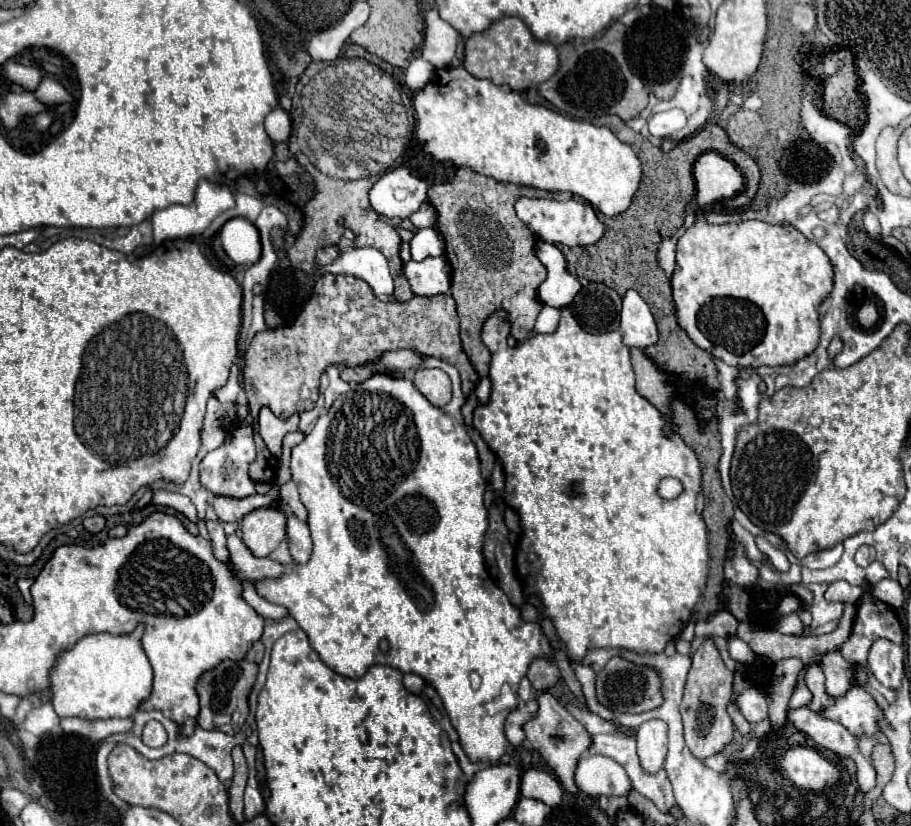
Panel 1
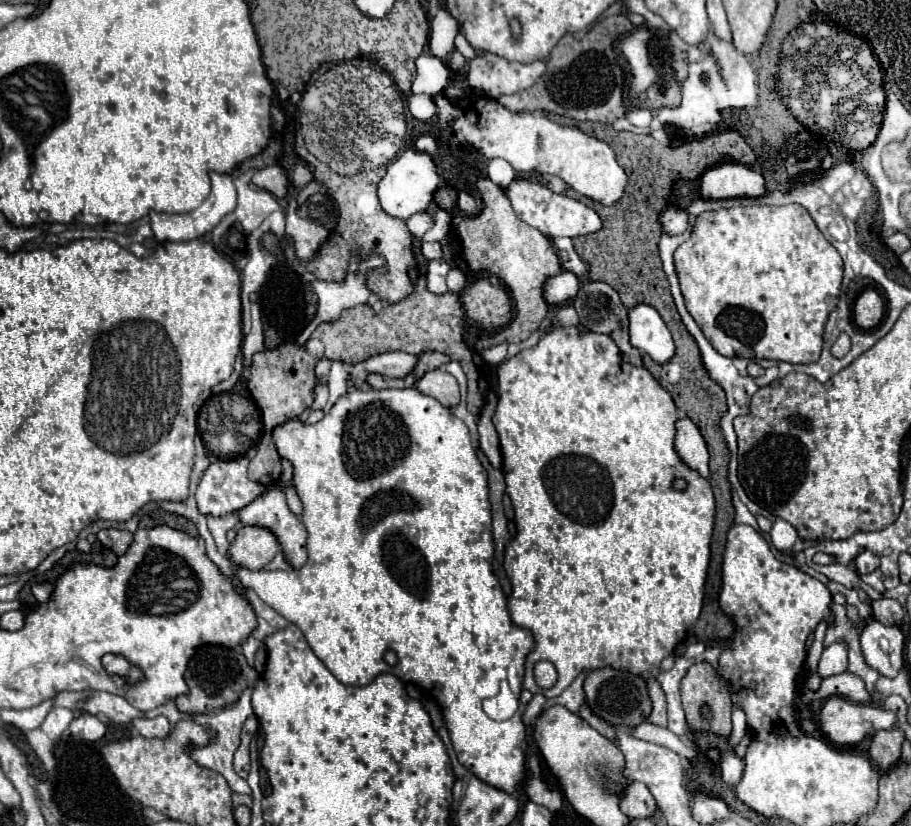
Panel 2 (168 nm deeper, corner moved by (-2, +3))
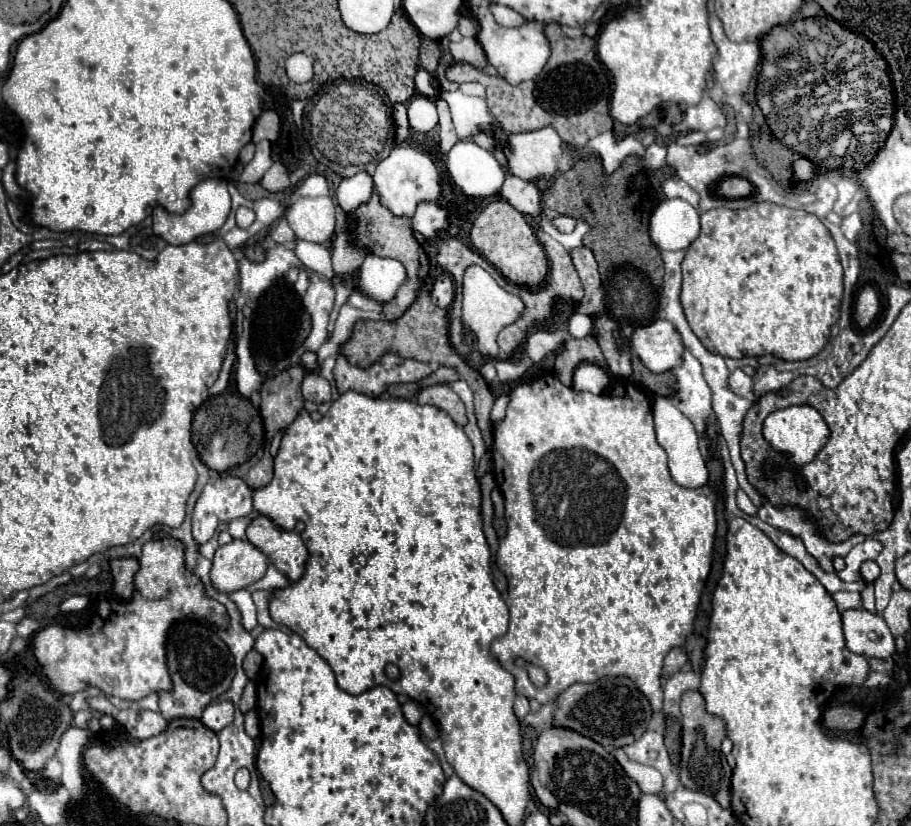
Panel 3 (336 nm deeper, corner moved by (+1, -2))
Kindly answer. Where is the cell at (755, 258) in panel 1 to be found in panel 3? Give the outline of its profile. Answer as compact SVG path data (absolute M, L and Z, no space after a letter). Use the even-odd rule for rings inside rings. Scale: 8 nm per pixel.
M755 203L749 209L711 209L701 215L701 233L687 247L681 263L681 305L691 331L715 355L741 359L775 355L785 361L803 361L817 355L829 329L839 319L843 295L843 267L827 227L803 209L773 203Z

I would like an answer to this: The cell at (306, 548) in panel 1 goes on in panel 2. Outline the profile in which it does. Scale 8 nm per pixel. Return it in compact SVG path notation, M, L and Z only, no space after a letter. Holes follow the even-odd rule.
M274 486L266 488L264 494L260 494L250 506L246 506L246 508L242 508L242 510L238 512L238 518L240 518L246 526L262 526L262 528L268 528L268 530L276 536L276 540L278 540L278 544L280 544L280 548L282 548L282 552L284 552L286 562L288 562L292 568L302 568L302 566L304 566L304 562L306 562L306 558L308 558L308 556L306 556L306 528L304 528L304 524L290 512L290 508L288 508L288 504L286 504L284 492L280 492L280 490L274 488Z

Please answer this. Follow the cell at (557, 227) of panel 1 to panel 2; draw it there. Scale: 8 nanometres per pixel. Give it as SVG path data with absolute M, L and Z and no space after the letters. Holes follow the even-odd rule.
M514 178L510 182L510 186L506 188L506 196L512 202L514 212L518 214L520 220L524 220L526 224L542 230L548 238L556 238L556 236L582 236L582 234L592 234L598 232L602 228L602 222L598 218L598 214L584 206L578 200L572 200L564 194L556 194L552 190L548 190L546 186L538 184L536 180L524 180L524 178Z

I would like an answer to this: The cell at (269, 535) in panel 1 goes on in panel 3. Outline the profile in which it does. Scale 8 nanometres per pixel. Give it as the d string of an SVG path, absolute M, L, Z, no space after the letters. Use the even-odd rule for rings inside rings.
M233 539L215 551L211 581L223 593L245 589L267 571L269 557L245 539Z

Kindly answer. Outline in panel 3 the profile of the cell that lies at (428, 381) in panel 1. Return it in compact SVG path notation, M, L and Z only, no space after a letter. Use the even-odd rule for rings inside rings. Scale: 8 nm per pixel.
M431 385L431 387L425 387L425 389L419 391L417 401L421 405L429 403L429 405L435 405L435 407L447 411L457 425L465 425L467 423L465 407L463 407L459 395L449 385Z

